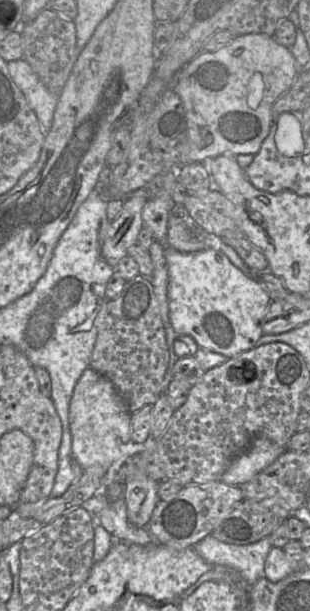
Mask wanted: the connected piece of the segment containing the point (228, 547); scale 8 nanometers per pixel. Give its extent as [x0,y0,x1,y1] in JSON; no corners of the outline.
[192,534,273,586]

